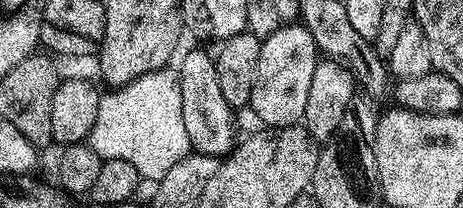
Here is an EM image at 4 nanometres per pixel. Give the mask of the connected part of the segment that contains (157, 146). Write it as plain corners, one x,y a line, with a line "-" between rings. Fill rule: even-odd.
172,67
155,69
126,85
105,92
98,103
98,117
94,119
87,144
103,160
126,159
138,167
141,178
159,182
160,178
187,157
192,144
182,120
182,91
177,70

